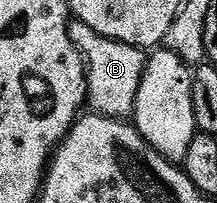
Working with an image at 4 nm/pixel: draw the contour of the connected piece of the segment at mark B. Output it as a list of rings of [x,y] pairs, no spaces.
[[[75,19],[68,22],[68,34],[76,50],[84,54],[84,70],[88,76],[87,104],[91,112],[102,117],[131,118],[136,111],[138,87],[142,83],[144,68],[148,65],[145,50],[130,43],[106,39],[106,35],[98,35],[94,27],[86,27],[86,23]]]

